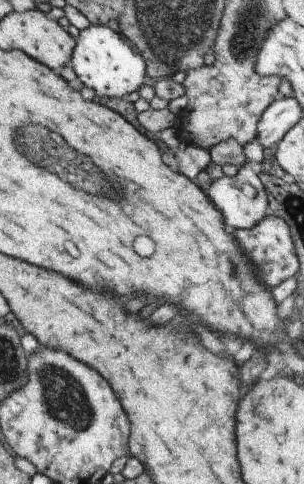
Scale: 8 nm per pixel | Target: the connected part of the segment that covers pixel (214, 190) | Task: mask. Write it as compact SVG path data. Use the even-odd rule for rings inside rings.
M245 162L234 176L224 175L220 179L214 179L207 191L215 206L224 214L228 226L235 231L256 227L268 212L267 190L260 180L258 168L252 163Z

